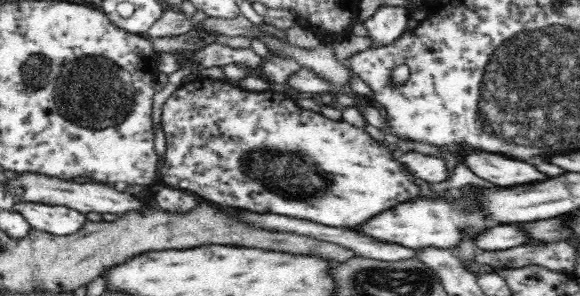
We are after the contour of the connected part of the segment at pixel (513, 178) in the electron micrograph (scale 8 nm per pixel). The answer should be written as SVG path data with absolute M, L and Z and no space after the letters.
M484 150L462 152L461 163L480 179L499 188L542 181L546 179L534 166L517 158Z

